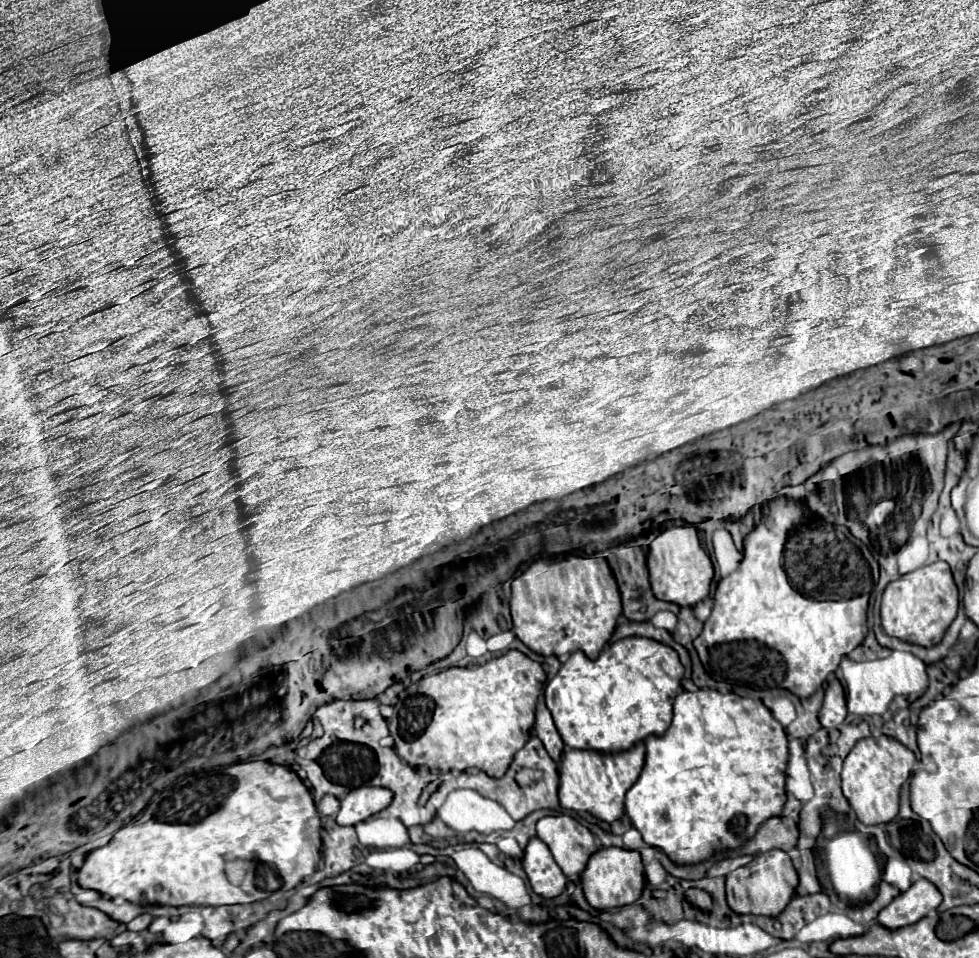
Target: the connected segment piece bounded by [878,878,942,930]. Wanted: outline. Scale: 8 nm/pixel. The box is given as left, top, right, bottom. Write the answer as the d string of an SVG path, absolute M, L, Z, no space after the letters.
M922 878L914 882L906 892L896 896L878 914L878 924L888 930L898 930L898 928L916 924L918 920L934 912L940 906L940 902L942 902L940 890L932 882Z

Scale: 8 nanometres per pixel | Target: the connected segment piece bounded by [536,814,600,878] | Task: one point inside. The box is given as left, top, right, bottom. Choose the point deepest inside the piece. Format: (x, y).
(572, 844)

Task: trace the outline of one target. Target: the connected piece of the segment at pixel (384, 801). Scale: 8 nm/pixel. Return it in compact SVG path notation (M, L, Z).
M376 786L354 788L342 800L342 808L336 816L336 822L340 826L356 826L358 822L364 822L366 818L390 806L390 802L392 792L388 788L376 788Z

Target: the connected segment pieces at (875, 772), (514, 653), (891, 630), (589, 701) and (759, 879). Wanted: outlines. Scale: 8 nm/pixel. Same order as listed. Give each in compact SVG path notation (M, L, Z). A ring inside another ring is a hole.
M890 736L864 738L850 750L842 768L842 792L862 824L874 826L896 818L900 788L912 776L914 764L914 752Z
M510 650L508 654L492 658L482 666L448 668L434 676L424 676L416 684L418 686L416 694L404 698L400 708L394 708L394 714L388 718L388 730L390 736L394 738L394 750L412 768L424 766L428 770L440 770L440 772L450 772L450 770L464 772L468 768L476 768L492 778L502 778L514 754L530 738L536 700L540 696L544 682L546 674L542 666L518 650Z
M934 562L930 566L904 574L886 586L882 594L880 618L882 628L884 632L888 632L888 636L894 636L908 644L932 648L942 640L946 628L956 618L956 612L958 612L958 590L952 580L950 566L946 562Z
M624 638L608 644L596 660L586 658L584 652L574 652L562 664L558 674L546 686L546 706L554 718L562 742L574 750L596 750L604 754L624 752L648 736L662 736L672 722L672 702L680 692L684 666L676 650L650 638Z
M768 850L754 860L726 876L726 902L736 914L756 914L756 916L778 916L796 896L798 874L794 870L792 858L784 850Z

